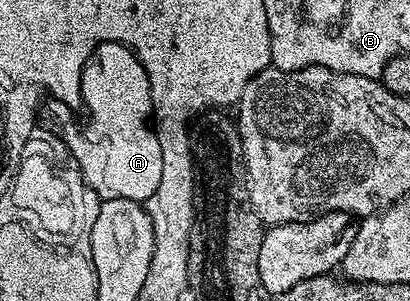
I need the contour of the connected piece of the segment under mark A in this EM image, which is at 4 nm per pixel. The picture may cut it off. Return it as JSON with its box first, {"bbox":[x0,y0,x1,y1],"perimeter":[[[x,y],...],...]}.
{"bbox":[71,44,163,198],"perimeter":[[[107,44],[107,48],[99,48],[99,52],[91,55],[91,64],[87,64],[87,76],[83,76],[83,85],[87,87],[91,104],[91,124],[83,128],[83,132],[71,131],[71,148],[75,148],[75,156],[83,160],[83,172],[87,172],[85,182],[95,193],[104,198],[130,198],[140,196],[149,198],[161,186],[163,163],[161,162],[161,142],[151,140],[155,132],[153,113],[151,110],[151,87],[145,74],[145,66],[139,60],[131,60],[123,48],[115,48],[115,44]]]}

